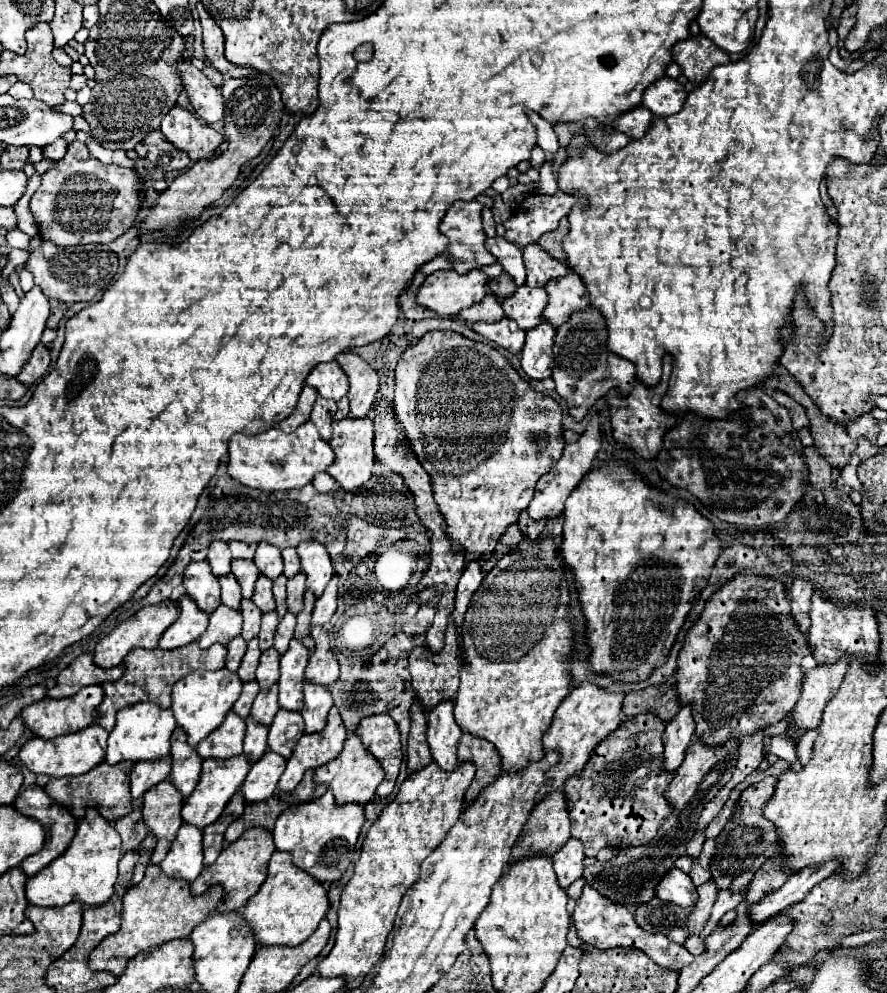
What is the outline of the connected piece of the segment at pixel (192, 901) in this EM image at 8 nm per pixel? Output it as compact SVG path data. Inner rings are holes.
M149 864L143 880L137 886L131 886L123 896L123 914L119 932L105 936L101 944L91 952L89 970L95 972L107 970L115 976L121 976L127 962L139 952L175 938L187 938L195 926L205 922L205 918L209 918L211 910L215 910L221 898L223 898L221 886L211 886L205 894L191 896L189 882L167 878L159 866Z

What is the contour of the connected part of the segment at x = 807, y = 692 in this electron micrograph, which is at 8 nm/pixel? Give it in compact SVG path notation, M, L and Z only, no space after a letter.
M839 658L837 662L817 664L815 668L805 672L801 696L793 708L793 722L805 730L821 724L821 714L827 702L839 690L839 684L845 676L849 658Z

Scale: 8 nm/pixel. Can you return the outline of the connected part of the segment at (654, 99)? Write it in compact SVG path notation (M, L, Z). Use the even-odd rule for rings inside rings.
M663 76L659 80L655 80L643 94L643 106L649 108L655 116L661 116L661 114L677 114L677 110L683 106L687 98L687 92L685 88L669 78L669 76Z

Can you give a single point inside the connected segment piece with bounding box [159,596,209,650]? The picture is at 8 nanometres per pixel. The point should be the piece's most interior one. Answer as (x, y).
(191, 623)

